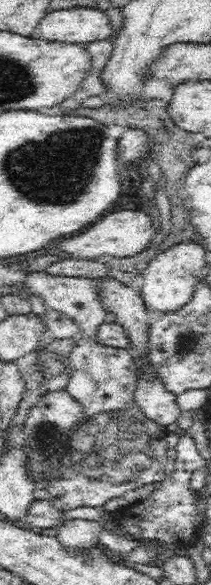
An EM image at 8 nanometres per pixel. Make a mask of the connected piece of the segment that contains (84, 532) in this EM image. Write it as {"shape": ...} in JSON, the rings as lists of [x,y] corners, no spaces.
{"shape":[[[81,518],[65,520],[57,526],[57,541],[69,549],[88,549],[99,546],[103,528],[97,521]]]}

